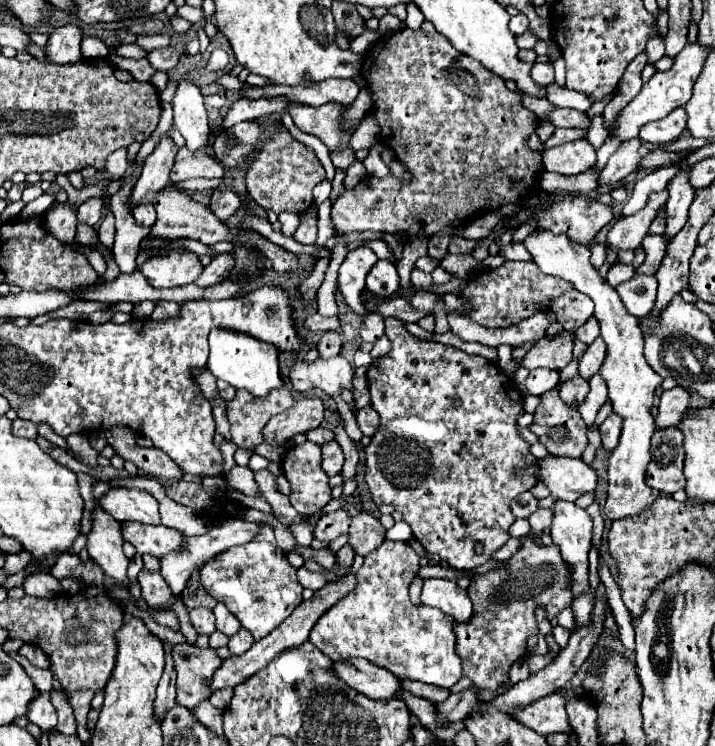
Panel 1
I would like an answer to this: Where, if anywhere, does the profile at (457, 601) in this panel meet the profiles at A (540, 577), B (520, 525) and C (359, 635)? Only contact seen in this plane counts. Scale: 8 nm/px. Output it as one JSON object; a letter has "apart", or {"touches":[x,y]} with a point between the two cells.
{"A":{"touches":[472,609]},"B":"apart","C":{"touches":[440,609]}}

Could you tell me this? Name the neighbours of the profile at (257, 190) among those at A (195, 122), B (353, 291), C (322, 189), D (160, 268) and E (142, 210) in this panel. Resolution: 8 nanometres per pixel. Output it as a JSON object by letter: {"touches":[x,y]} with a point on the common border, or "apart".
{"A":"apart","B":"apart","C":{"touches":[313,188]},"D":"apart","E":"apart"}

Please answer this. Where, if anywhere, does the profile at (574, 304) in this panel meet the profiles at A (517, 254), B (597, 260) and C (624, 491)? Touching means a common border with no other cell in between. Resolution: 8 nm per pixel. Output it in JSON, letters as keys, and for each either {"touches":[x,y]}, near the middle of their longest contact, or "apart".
{"A":"apart","B":"apart","C":{"touches":[588,299]}}

